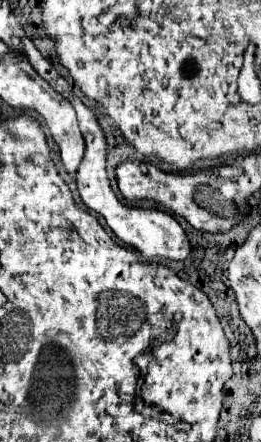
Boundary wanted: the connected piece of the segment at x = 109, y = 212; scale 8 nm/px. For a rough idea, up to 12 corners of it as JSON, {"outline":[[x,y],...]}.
{"outline":[[67,91],[85,139],[75,179],[83,203],[143,259],[181,261],[173,215],[121,203],[105,171],[105,135]]}

